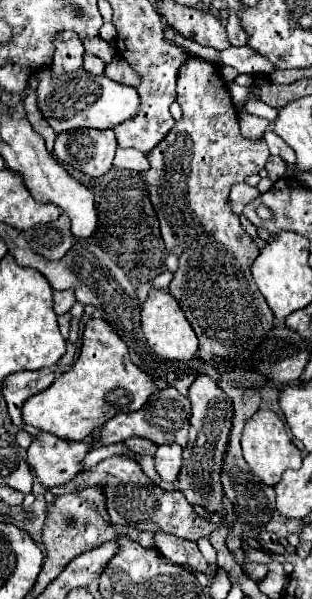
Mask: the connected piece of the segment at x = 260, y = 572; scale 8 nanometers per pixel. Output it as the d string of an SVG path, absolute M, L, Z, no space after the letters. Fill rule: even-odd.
M247 557L245 558L245 565L242 567L242 569L245 575L251 577L251 579L253 579L255 582L263 579L269 571L267 565L254 563Z

